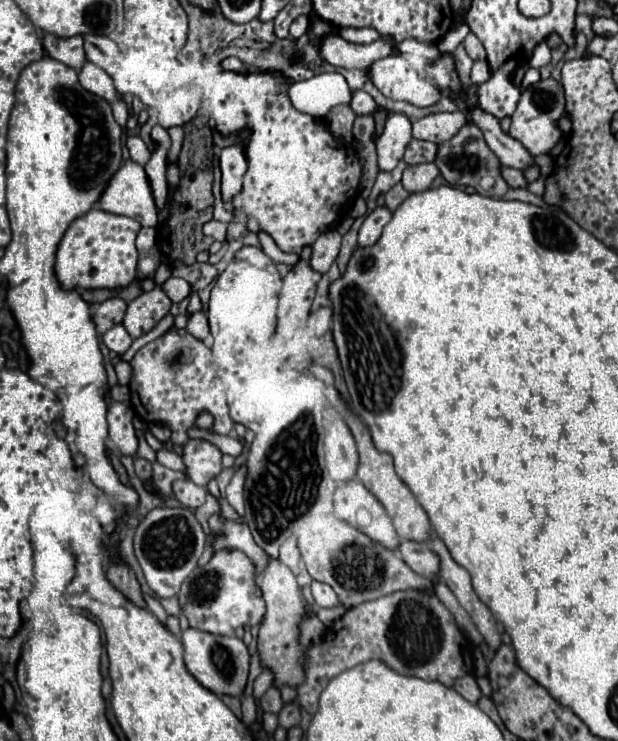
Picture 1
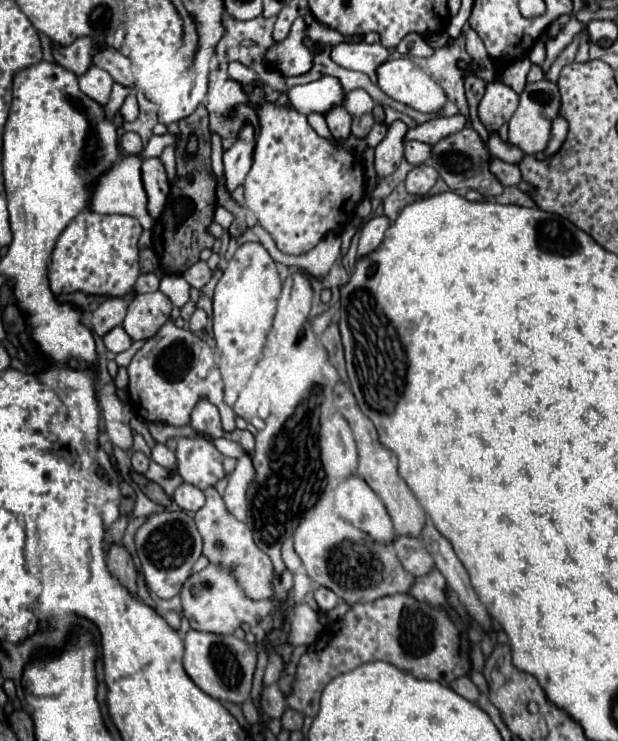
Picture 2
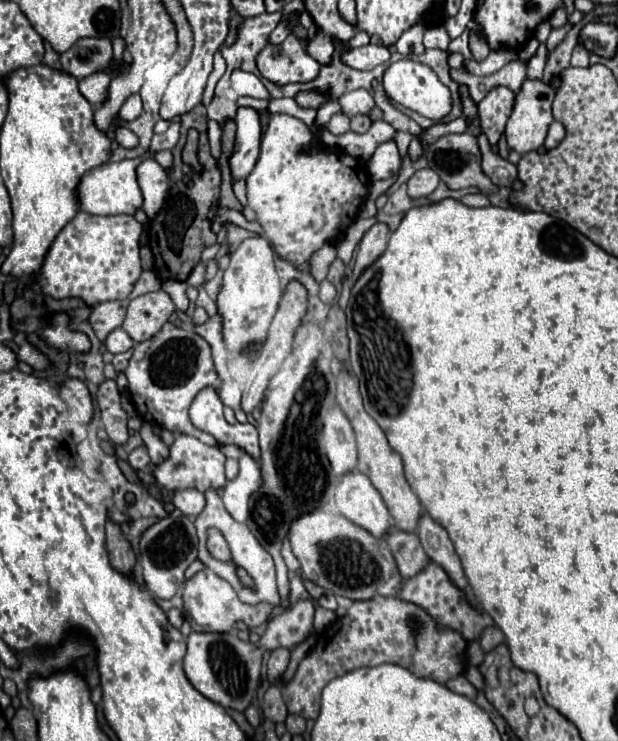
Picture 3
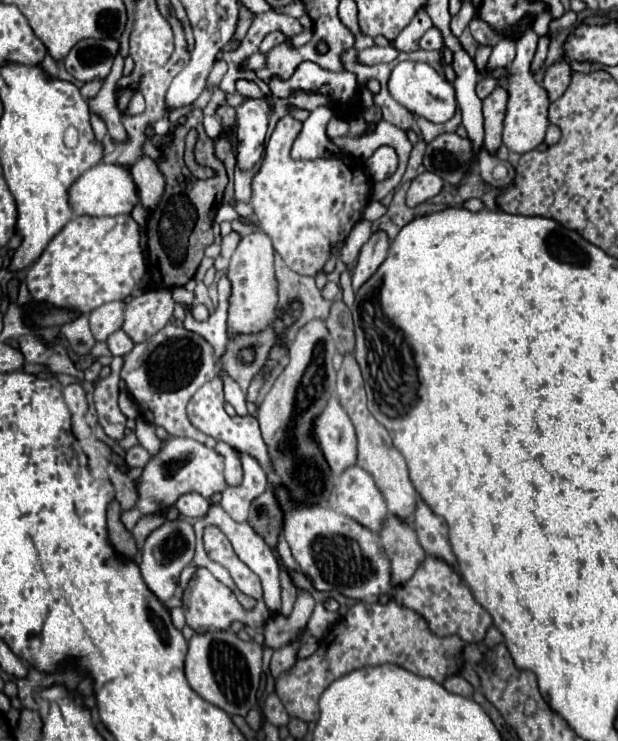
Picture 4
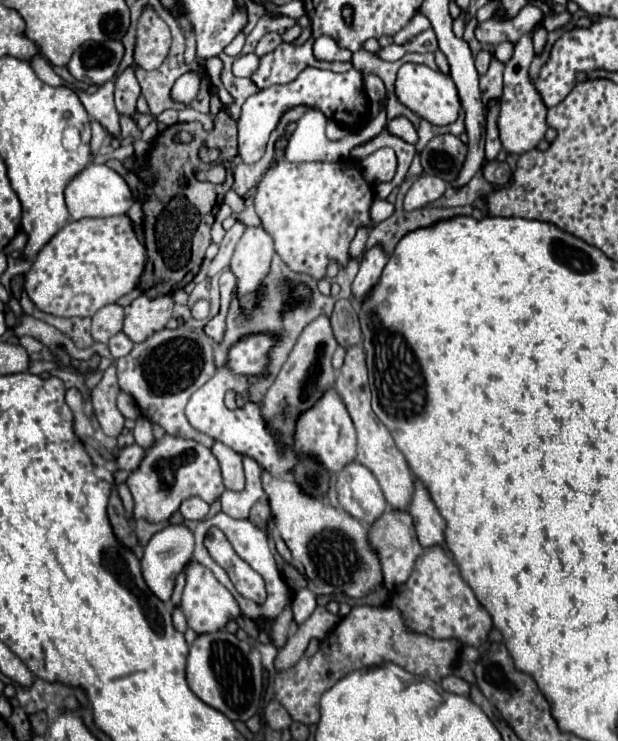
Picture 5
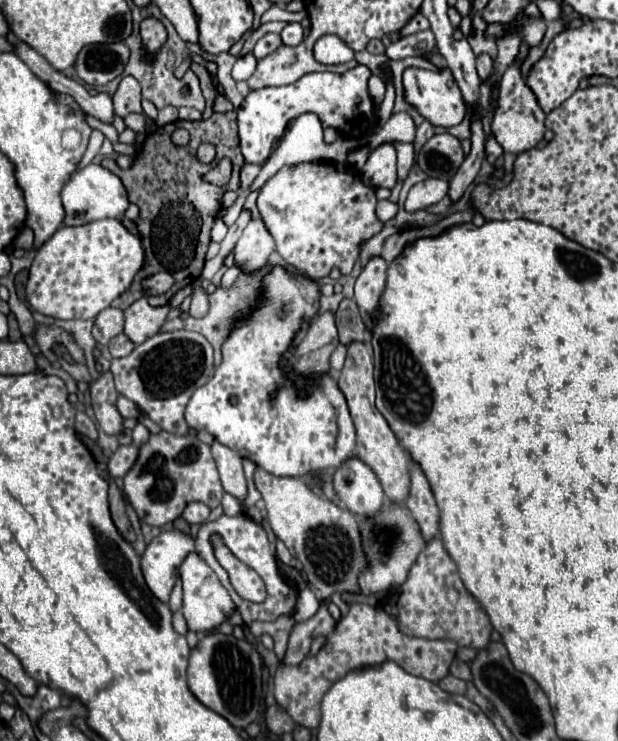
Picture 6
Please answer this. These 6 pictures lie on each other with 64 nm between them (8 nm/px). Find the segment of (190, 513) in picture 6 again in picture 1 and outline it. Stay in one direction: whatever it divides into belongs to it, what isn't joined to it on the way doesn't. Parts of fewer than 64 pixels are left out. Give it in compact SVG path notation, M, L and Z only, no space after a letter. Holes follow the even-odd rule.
M184 478L184 480L176 480L172 484L172 492L176 496L176 500L188 508L198 508L200 504L204 504L206 500L206 488L194 484L192 480Z

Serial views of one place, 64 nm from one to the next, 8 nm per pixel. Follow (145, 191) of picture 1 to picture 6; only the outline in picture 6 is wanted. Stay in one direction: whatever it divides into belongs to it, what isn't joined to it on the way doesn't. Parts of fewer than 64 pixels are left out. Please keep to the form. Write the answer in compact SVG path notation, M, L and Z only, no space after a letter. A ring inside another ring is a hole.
M88 164L70 176L70 180L62 188L62 204L66 210L66 218L64 218L66 226L80 226L100 218L122 216L130 206L122 180L100 164Z

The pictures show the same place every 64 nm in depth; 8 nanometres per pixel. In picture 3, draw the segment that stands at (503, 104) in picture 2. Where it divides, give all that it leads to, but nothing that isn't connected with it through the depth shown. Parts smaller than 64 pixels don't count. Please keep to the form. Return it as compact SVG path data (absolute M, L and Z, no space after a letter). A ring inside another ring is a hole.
M506 86L492 88L486 98L478 104L478 118L484 134L490 140L490 146L498 144L498 138L504 132L504 126L514 110L516 94Z

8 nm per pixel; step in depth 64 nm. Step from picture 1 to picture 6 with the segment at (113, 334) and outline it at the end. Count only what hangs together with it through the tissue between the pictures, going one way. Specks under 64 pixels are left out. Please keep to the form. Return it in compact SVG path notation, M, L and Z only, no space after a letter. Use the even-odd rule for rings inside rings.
M118 334L110 340L108 350L110 350L112 358L122 358L122 356L128 356L134 350L134 344L128 340L126 334Z

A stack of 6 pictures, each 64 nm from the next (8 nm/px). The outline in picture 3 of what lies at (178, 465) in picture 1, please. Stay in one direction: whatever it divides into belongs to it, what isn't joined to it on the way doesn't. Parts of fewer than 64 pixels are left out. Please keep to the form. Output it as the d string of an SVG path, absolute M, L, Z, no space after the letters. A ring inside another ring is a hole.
M144 422L140 434L142 434L142 438L144 438L146 446L148 446L148 454L150 454L150 460L152 460L154 464L160 464L162 460L168 458L168 446L166 446L158 436L152 434L152 424Z

